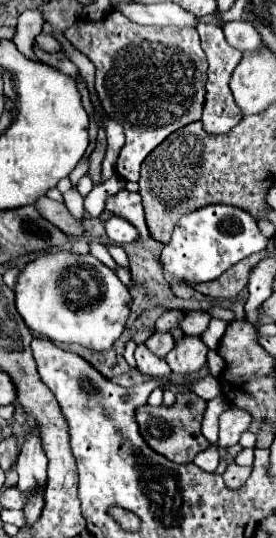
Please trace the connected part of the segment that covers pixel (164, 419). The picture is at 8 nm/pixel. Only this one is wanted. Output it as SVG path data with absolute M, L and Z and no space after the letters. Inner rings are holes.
M183 391L183 393L177 393L177 401L173 407L165 407L165 405L137 407L135 419L139 425L141 437L145 439L145 443L149 443L149 447L155 453L167 457L173 463L189 463L195 459L197 453L209 447L209 441L201 433L201 421L203 421L205 409L207 409L207 403L203 399L199 399L191 391Z

